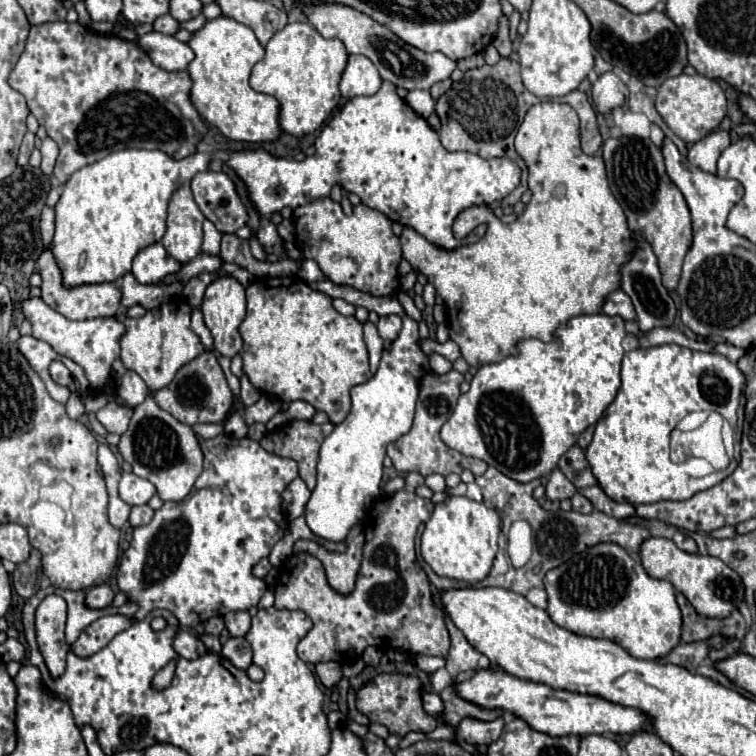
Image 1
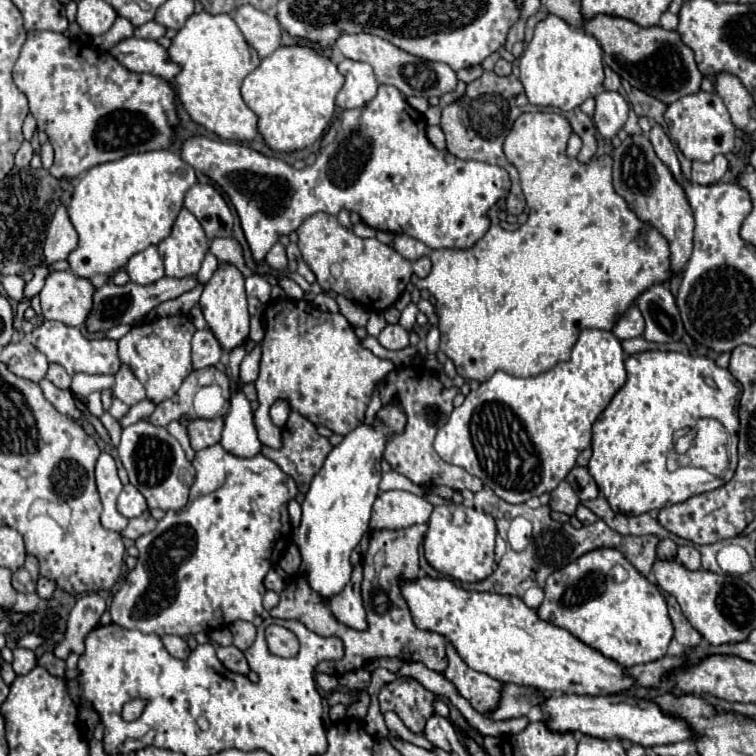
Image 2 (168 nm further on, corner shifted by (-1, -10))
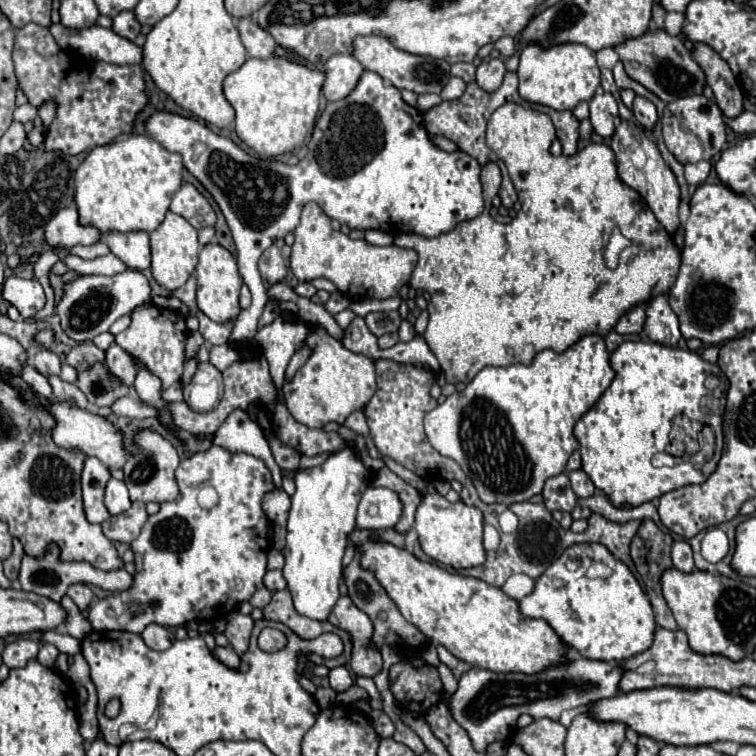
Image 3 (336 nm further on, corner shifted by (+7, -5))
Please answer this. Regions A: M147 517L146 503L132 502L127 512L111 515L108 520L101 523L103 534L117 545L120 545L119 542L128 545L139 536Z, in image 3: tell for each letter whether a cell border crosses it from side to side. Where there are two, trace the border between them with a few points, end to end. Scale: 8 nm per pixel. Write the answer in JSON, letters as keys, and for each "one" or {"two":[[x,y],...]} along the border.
{"A":"one"}

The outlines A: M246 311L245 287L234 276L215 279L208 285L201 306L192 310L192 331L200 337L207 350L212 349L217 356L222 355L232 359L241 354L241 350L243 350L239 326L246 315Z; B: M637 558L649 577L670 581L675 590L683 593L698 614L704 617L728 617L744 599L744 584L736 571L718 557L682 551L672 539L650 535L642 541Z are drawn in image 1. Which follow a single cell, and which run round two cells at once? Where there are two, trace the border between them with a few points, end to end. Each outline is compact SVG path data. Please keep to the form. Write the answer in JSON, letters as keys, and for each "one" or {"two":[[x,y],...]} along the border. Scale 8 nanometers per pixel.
{"A":{"two":[[200,307],[203,322],[212,337],[212,348]]},"B":"one"}

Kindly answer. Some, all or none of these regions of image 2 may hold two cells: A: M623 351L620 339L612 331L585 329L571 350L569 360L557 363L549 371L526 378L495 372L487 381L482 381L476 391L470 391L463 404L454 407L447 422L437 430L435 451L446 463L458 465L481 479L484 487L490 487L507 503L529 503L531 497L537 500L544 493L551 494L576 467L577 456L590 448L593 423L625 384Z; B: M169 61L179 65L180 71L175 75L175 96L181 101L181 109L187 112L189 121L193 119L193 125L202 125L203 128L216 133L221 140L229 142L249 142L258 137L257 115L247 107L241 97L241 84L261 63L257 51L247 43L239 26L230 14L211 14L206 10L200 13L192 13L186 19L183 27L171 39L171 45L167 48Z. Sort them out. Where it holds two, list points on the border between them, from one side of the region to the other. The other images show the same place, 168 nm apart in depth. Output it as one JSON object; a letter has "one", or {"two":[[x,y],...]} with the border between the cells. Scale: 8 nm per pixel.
{"A":"one","B":"one"}

